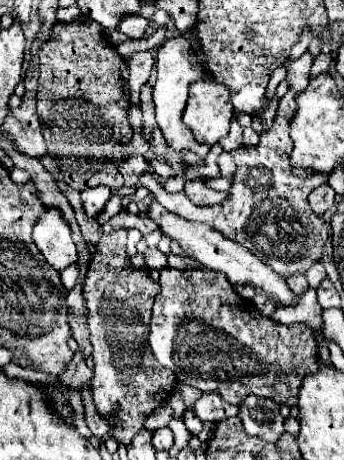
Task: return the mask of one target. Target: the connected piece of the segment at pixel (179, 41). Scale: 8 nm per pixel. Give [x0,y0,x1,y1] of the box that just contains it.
[154,35,210,157]

